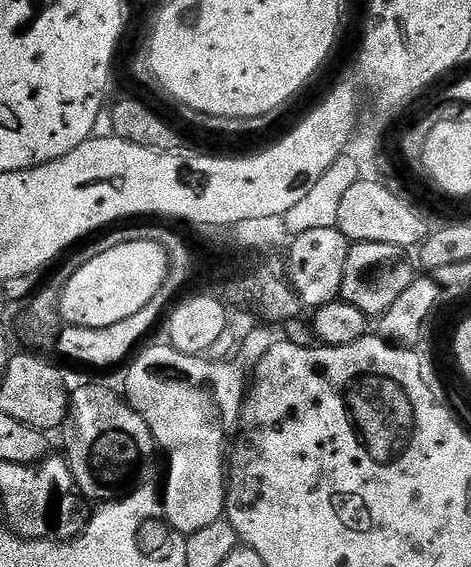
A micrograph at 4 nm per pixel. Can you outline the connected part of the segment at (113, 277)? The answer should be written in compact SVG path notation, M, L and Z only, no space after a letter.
M148 240L117 244L116 248L95 256L80 268L63 288L59 298L59 312L67 327L84 330L103 330L136 316L164 284L170 271L170 257L164 248Z

